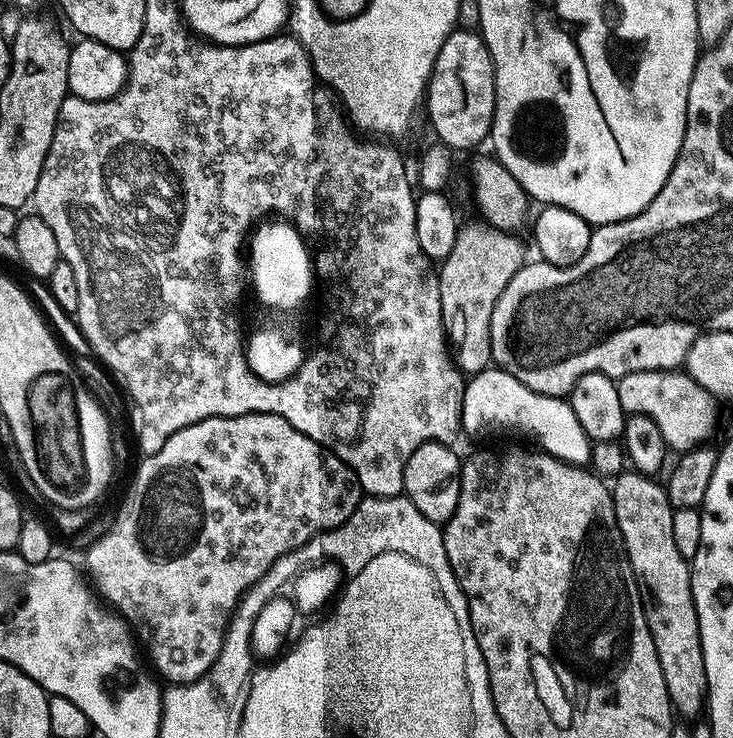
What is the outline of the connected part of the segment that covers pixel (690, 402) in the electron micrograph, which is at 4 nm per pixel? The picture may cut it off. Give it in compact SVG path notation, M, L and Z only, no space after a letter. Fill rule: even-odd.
M673 370L636 371L617 381L618 398L625 413L646 414L656 422L667 447L683 454L699 447L711 436L716 424L715 399L687 373Z

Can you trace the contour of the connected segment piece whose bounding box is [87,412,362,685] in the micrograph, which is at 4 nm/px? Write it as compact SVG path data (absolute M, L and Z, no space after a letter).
M251 412L241 416L215 416L202 422L194 422L175 432L164 443L162 450L158 450L153 456L144 456L141 461L136 468L136 477L116 512L116 521L88 548L87 575L95 591L134 629L151 667L161 677L164 675L169 685L189 684L202 678L210 670L210 666L214 666L224 645L228 624L231 623L244 593L251 590L280 558L310 542L320 532L346 523L360 504L362 489L354 470L346 466L342 458L335 456L329 448L323 448L321 444L314 442L314 438L306 438L302 430L294 430L294 426L290 426L290 422L286 422L286 418L278 414Z

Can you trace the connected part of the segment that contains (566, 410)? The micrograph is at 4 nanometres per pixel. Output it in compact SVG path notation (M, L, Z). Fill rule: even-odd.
M489 366L485 372L471 377L464 385L462 402L462 428L465 433L476 436L479 432L496 432L505 428L508 432L521 432L524 436L536 436L541 449L549 456L565 460L567 464L584 466L591 461L593 441L589 440L582 422L574 418L571 403L564 402L560 408L560 432L540 432L540 407L546 404L546 398L530 386L518 382L508 372L495 366Z

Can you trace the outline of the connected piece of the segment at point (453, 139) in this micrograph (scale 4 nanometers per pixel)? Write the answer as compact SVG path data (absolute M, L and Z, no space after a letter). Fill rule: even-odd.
M479 31L452 32L442 46L438 58L434 62L432 77L428 80L426 93L426 112L428 120L436 131L435 139L451 150L458 148L476 148L489 139L492 130L492 119L495 110L494 62L490 58L490 50Z

